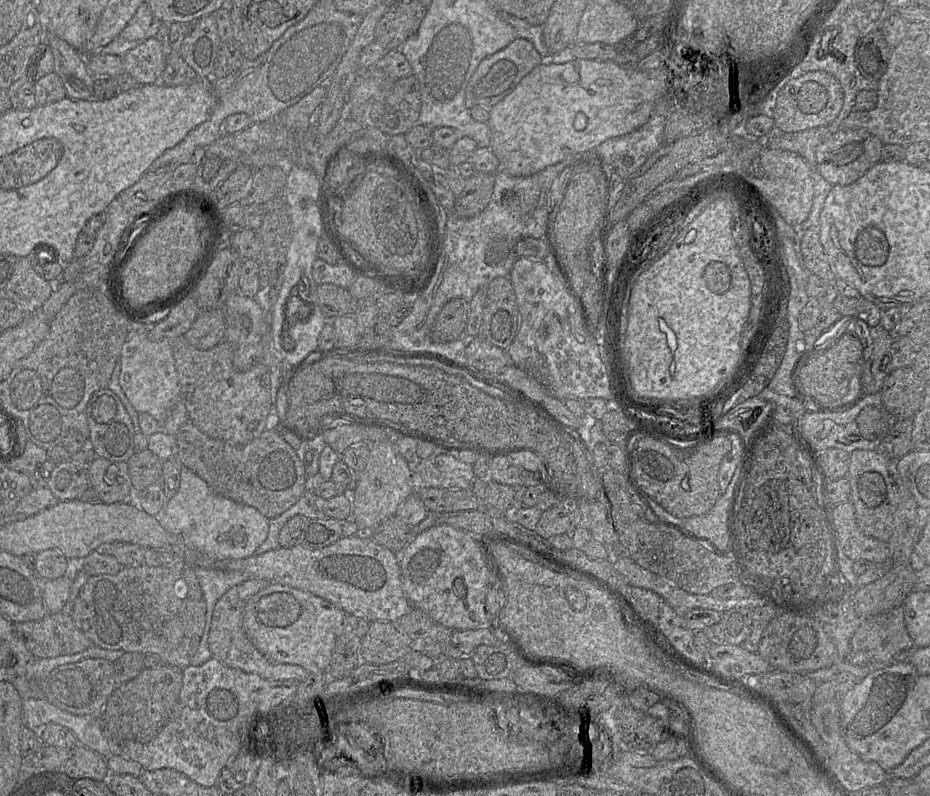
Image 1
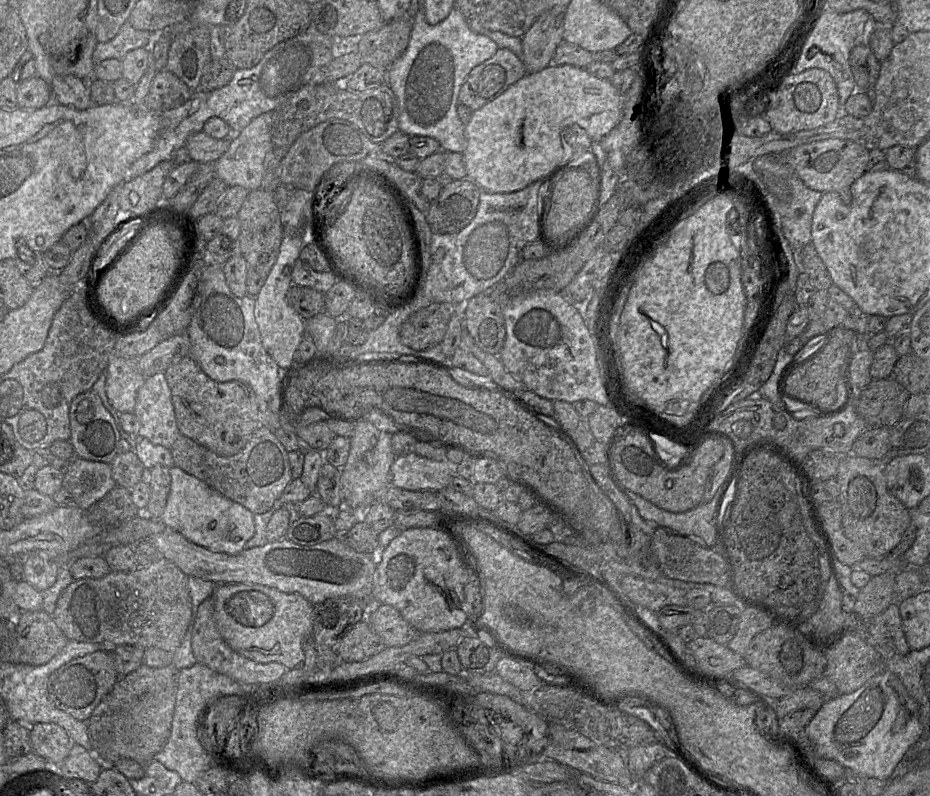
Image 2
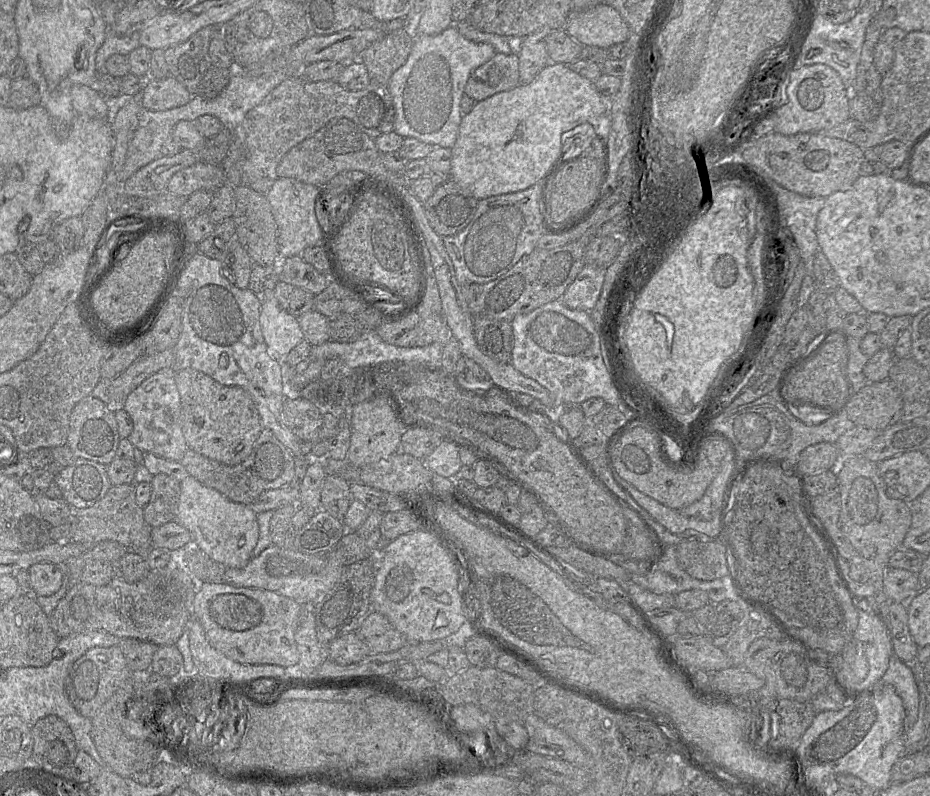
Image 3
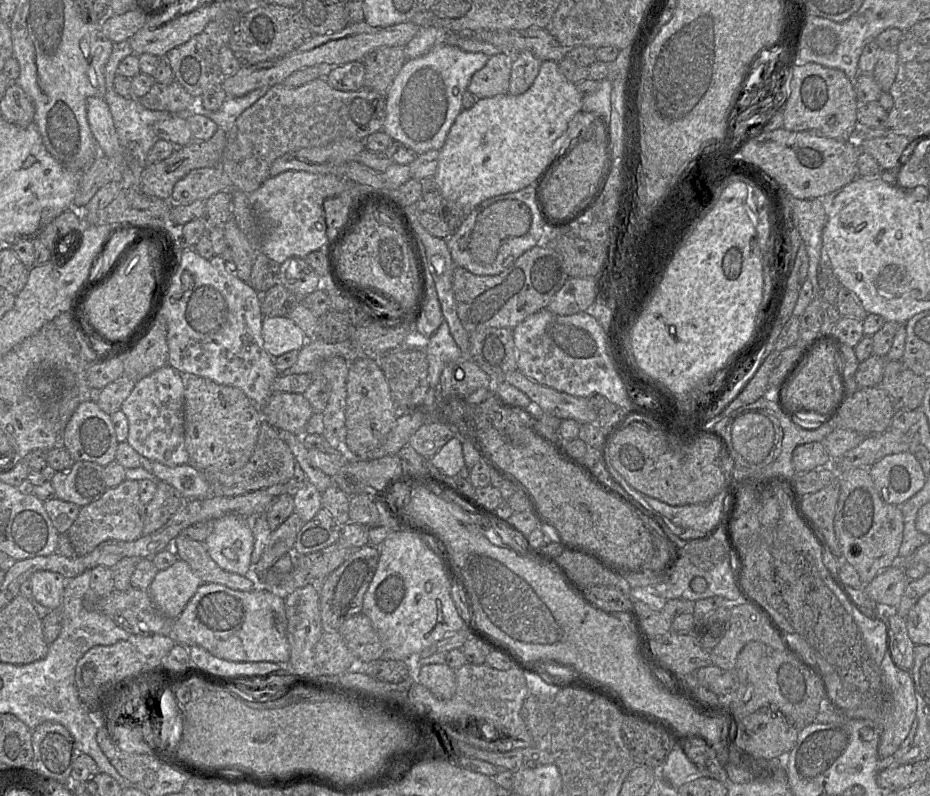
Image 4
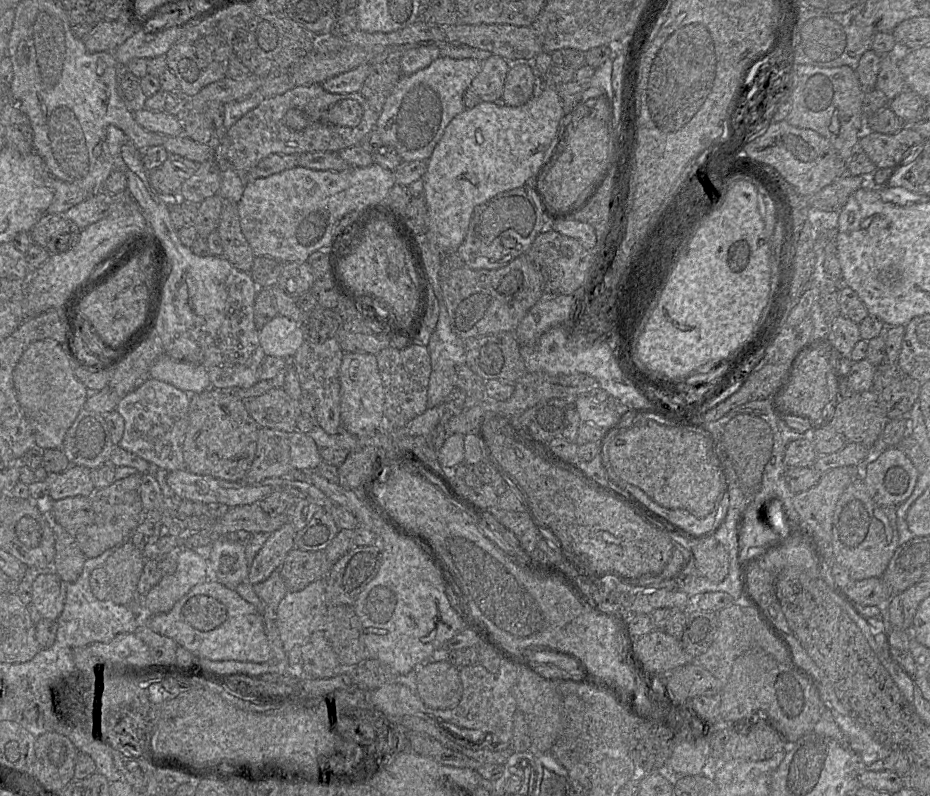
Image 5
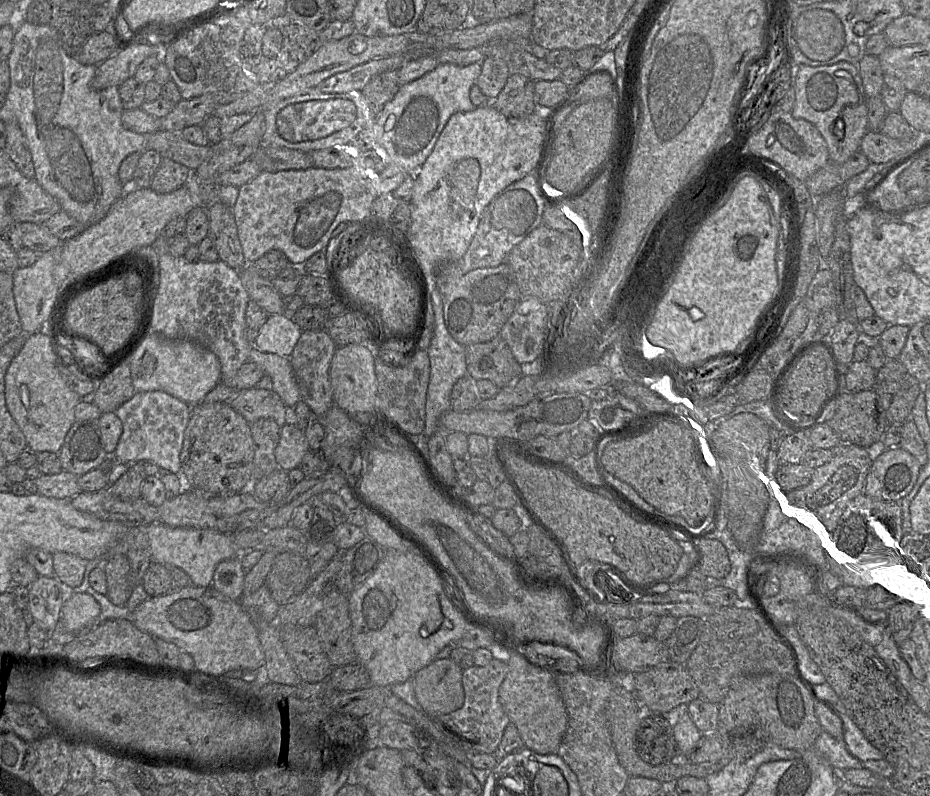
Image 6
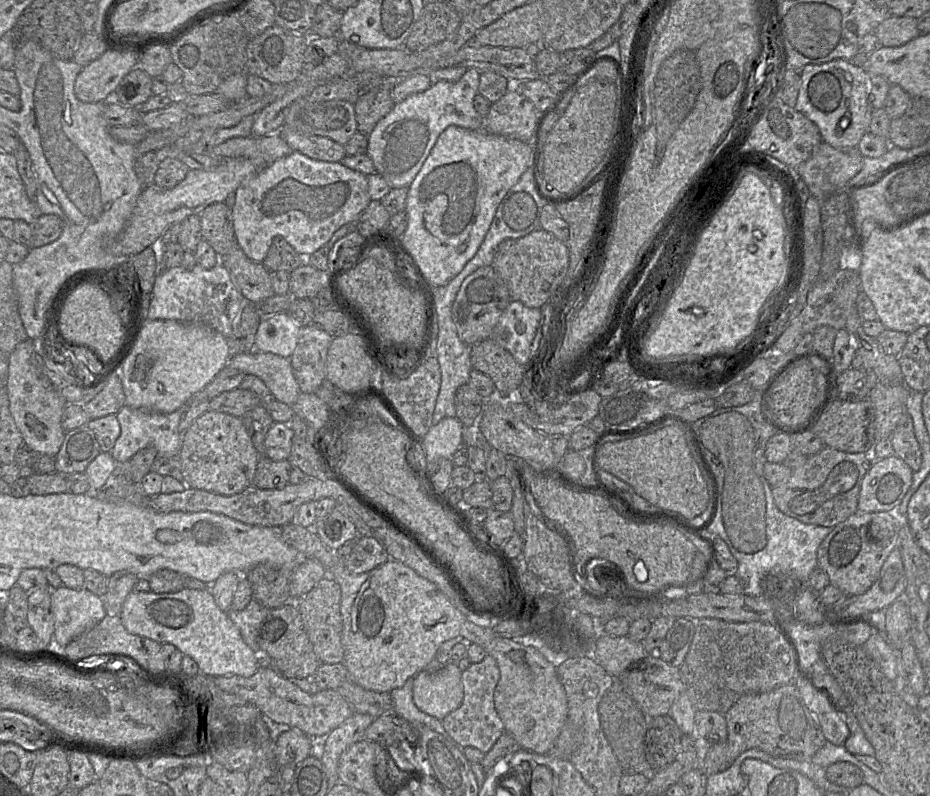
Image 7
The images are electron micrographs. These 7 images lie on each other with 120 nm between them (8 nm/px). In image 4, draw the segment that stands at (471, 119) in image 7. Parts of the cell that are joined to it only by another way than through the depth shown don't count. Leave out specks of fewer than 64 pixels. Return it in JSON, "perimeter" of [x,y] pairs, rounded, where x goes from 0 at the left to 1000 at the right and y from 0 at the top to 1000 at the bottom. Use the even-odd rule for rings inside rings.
{"perimeter":[[[471,55],[455,70],[438,75],[417,113],[412,165],[449,195],[473,188],[498,137],[498,118],[509,93],[518,87],[525,74],[517,65],[501,65],[490,58]]]}

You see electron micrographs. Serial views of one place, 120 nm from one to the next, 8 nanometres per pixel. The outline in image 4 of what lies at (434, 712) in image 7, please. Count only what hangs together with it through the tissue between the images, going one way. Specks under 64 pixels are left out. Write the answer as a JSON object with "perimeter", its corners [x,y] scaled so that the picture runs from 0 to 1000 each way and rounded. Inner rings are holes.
{"perimeter":[[[459,834],[451,839],[449,858],[474,879],[486,877],[490,869],[489,842],[477,834]]]}

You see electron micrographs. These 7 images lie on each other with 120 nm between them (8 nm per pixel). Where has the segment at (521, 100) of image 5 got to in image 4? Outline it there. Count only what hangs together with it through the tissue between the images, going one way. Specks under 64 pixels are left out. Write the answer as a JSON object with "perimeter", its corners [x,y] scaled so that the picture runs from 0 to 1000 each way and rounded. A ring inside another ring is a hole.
{"perimeter":[[[570,64],[552,72],[546,118],[556,121],[566,116],[576,99],[583,77]]]}

